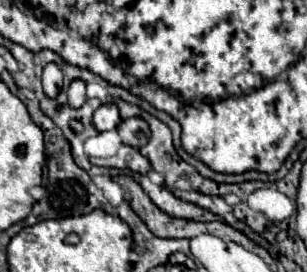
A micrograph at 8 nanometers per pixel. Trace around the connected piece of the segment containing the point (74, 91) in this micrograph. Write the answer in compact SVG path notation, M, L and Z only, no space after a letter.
M74 81L68 89L68 105L78 109L84 105L84 101L86 101L86 85L82 81Z

